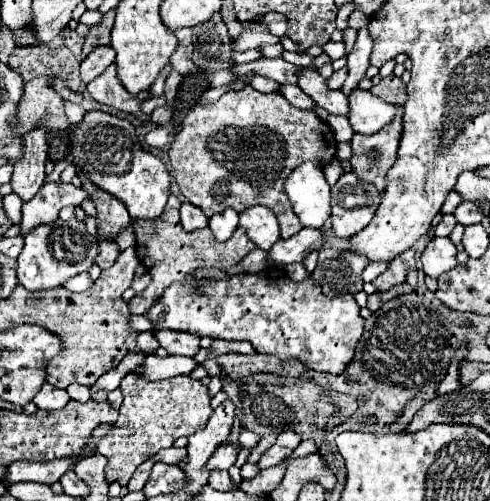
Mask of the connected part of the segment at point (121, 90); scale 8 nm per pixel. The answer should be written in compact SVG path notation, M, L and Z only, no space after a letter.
M110 64L104 74L100 74L98 78L94 78L94 80L88 84L88 92L90 92L92 98L98 100L100 104L112 106L112 108L116 108L116 110L130 112L130 114L138 116L140 120L148 120L148 116L140 112L140 102L142 102L142 100L148 100L148 98L150 98L150 92L142 92L140 96L134 98L134 96L120 84L120 80L116 78L116 64Z

